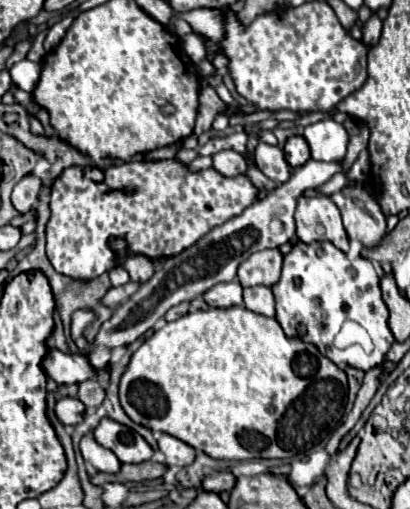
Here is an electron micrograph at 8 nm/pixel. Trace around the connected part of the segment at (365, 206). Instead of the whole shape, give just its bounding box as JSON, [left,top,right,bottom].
[330,185,386,247]

